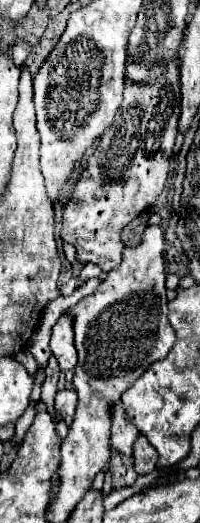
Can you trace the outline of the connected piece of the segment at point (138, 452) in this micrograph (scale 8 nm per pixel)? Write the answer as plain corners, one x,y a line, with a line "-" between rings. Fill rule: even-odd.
139,435
137,443
135,443
133,459
135,459
135,471
137,471
139,475
145,475
145,473
155,471
157,461
159,461
159,455
157,455
157,451
149,445
149,441
147,441
143,435

